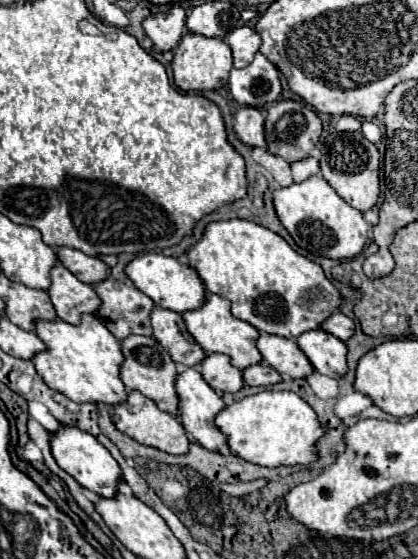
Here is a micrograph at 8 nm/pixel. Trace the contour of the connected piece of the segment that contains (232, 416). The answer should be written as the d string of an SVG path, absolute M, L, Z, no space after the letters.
M264 390L246 396L226 406L216 416L218 428L228 436L228 444L236 456L258 466L294 466L312 464L318 460L318 440L324 436L326 426L320 424L318 414L296 392Z

